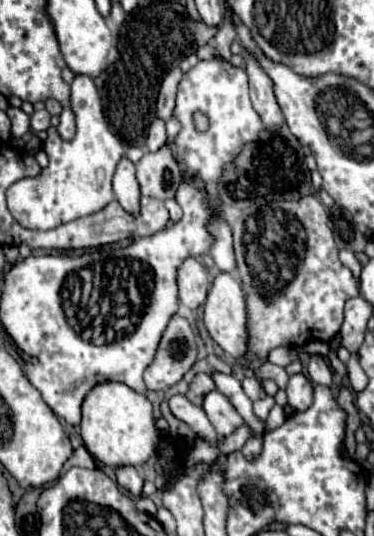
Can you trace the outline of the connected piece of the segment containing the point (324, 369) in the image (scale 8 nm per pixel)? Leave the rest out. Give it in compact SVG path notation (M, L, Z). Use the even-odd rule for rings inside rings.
M310 355L308 377L318 385L330 385L332 383L332 369L322 355Z

